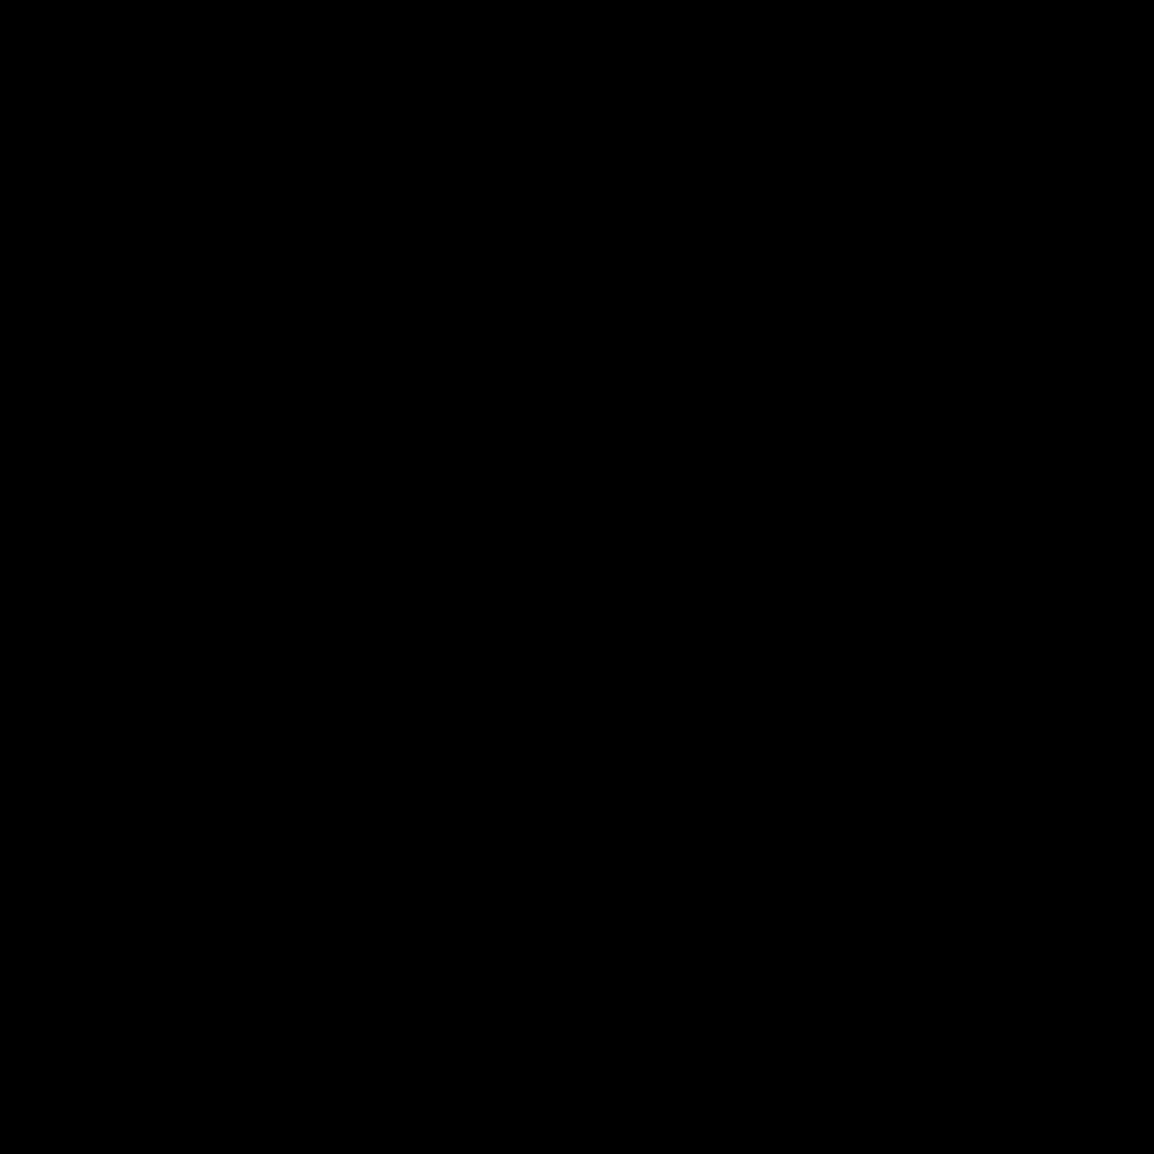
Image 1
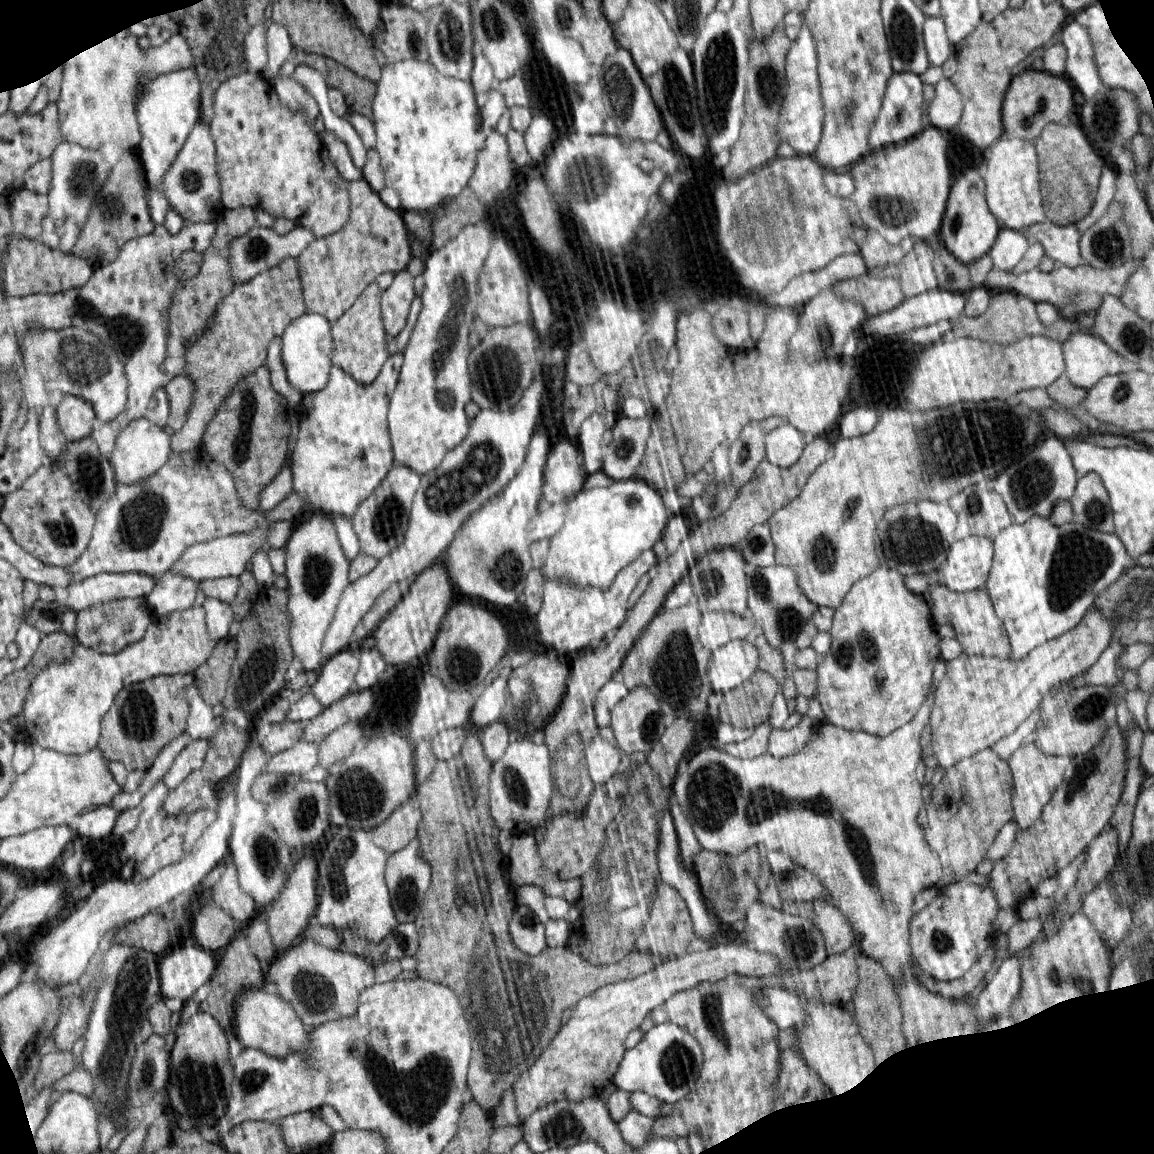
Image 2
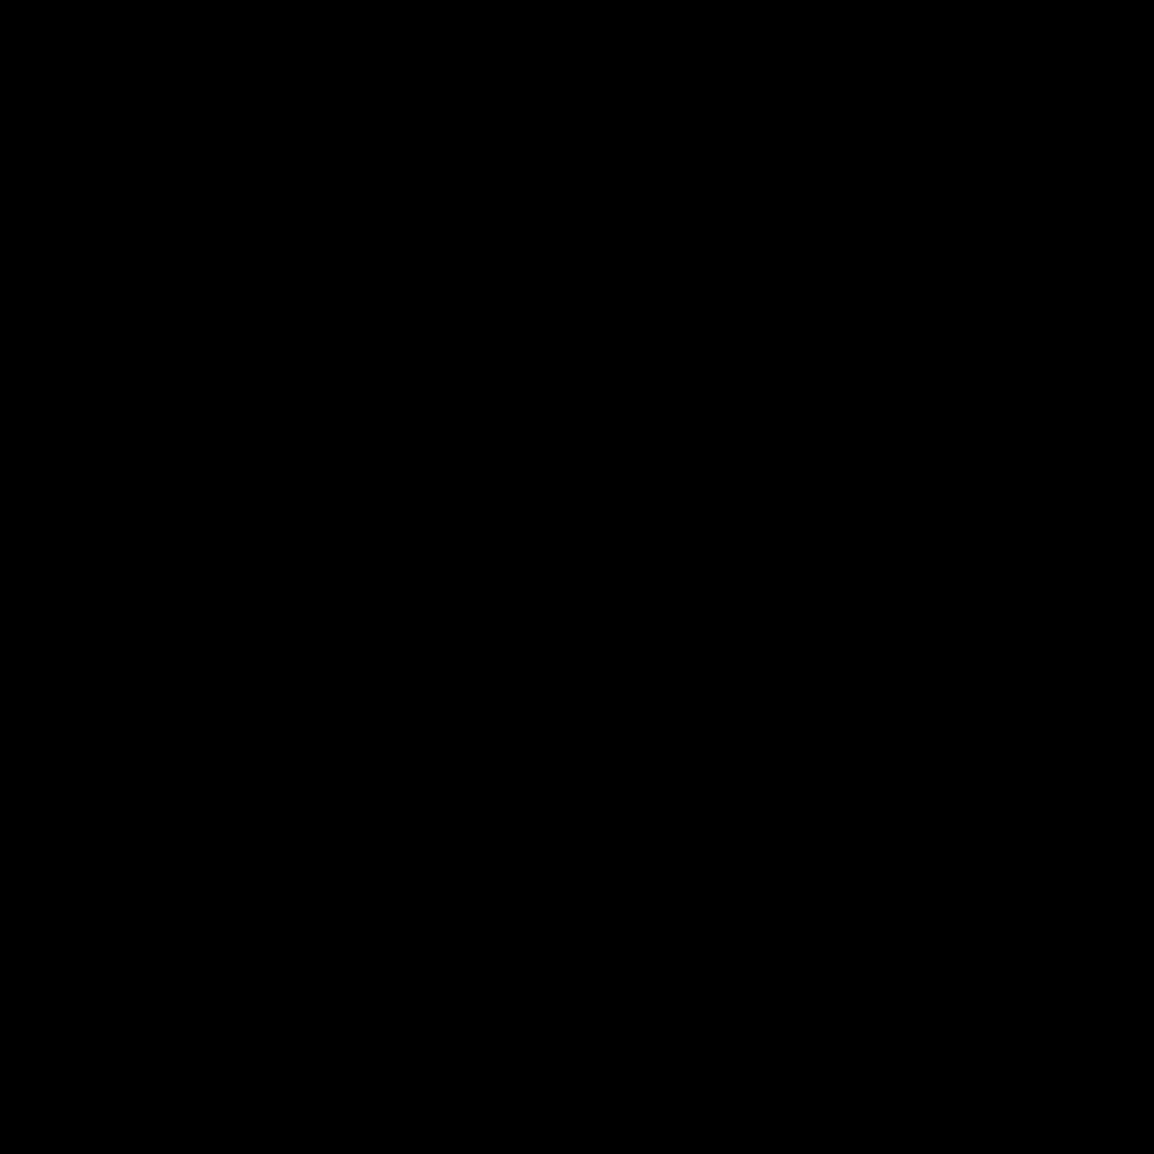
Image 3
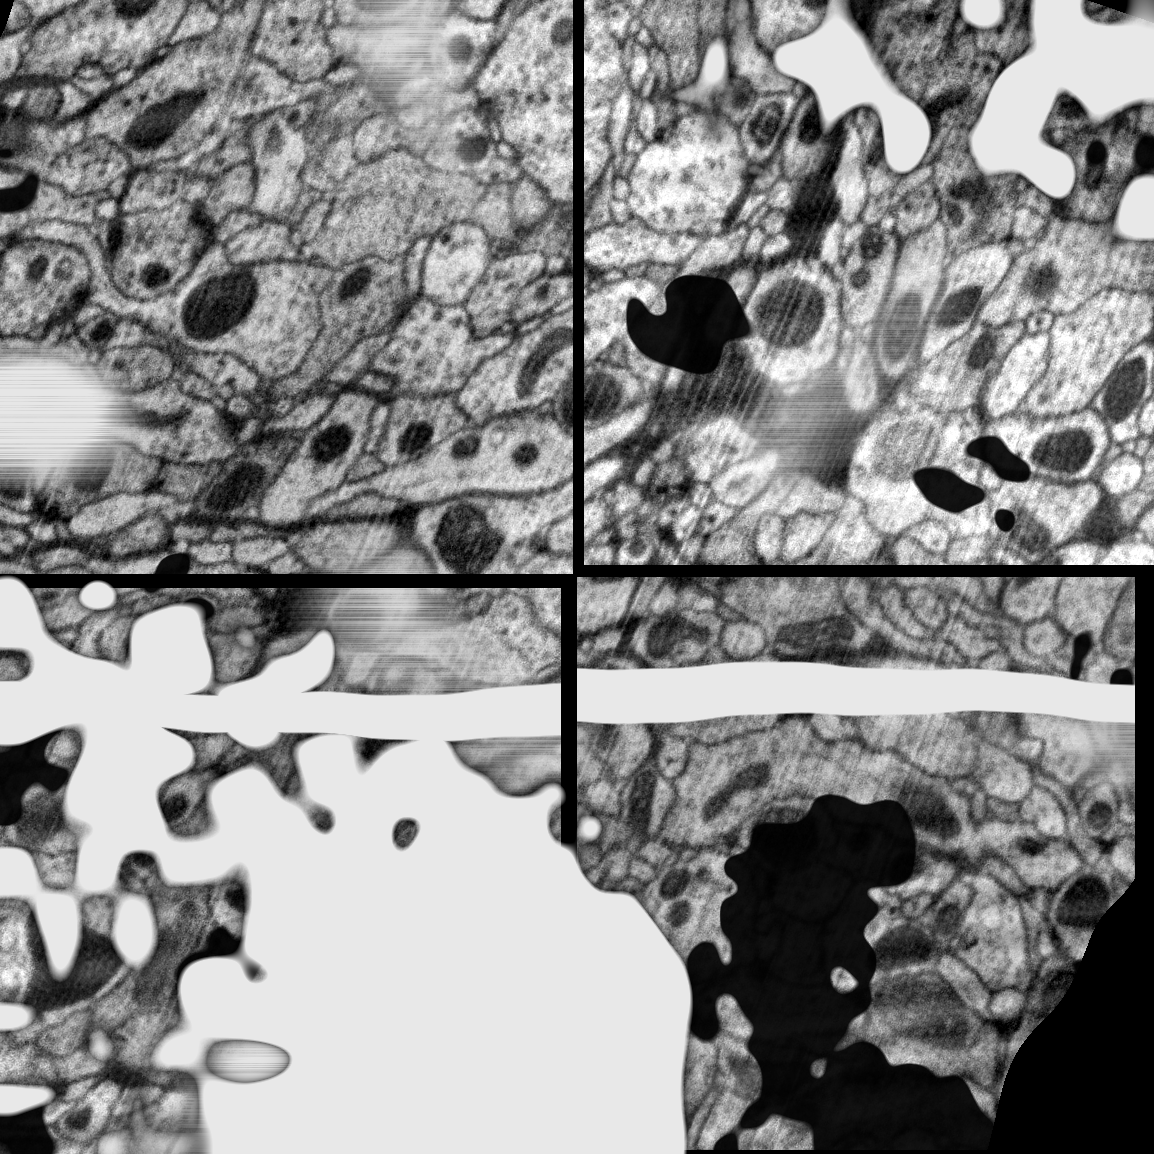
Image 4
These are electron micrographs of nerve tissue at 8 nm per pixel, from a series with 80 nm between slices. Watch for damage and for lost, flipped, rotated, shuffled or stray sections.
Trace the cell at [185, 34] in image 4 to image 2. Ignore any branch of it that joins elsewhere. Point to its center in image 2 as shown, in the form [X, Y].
[125, 302]

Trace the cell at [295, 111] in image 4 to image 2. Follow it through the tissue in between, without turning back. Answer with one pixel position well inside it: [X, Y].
[79, 362]

